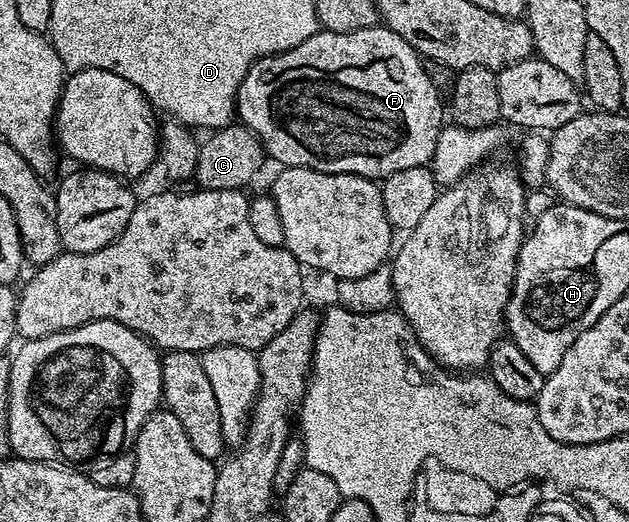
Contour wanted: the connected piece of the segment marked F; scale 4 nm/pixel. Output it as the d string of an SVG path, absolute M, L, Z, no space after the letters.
M384 26L336 34L321 30L282 54L272 54L249 69L237 93L236 117L261 141L266 155L282 167L311 168L324 174L358 174L384 180L403 168L429 166L443 129L442 95L427 80L420 54Z

